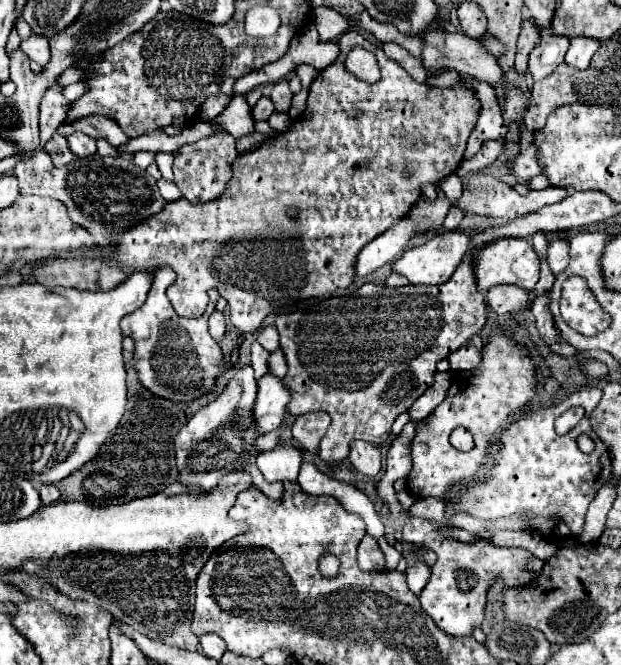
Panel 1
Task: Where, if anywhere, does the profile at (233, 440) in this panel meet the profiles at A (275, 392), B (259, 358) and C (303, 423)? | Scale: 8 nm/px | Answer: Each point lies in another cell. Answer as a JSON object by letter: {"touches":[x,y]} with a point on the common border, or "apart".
{"A":{"touches":[251,410]},"B":{"touches":[253,371]},"C":"apart"}

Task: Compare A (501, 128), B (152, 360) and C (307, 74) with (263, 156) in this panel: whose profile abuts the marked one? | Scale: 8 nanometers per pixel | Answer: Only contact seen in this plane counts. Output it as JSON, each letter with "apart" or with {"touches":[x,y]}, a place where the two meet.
{"A":{"touches":[477,119]},"B":{"touches":[170,300]},"C":{"touches":[314,79]}}

